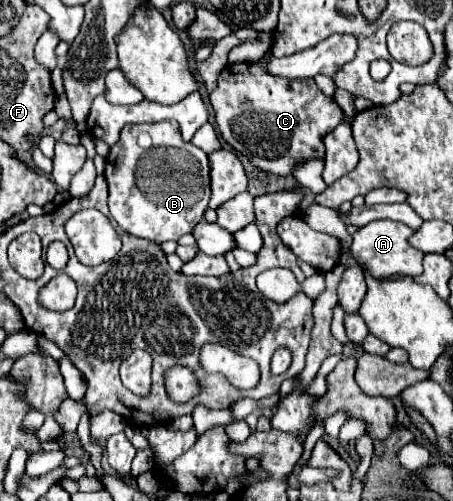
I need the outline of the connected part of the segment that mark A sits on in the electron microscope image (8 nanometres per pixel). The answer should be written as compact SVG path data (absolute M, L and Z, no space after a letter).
M379 219L373 221L365 227L361 227L355 235L353 235L353 245L351 245L351 253L353 257L367 265L367 271L373 277L385 279L385 277L393 277L393 275L421 275L423 273L423 253L417 251L415 247L409 245L409 237L415 231L403 223L391 221L391 219Z

